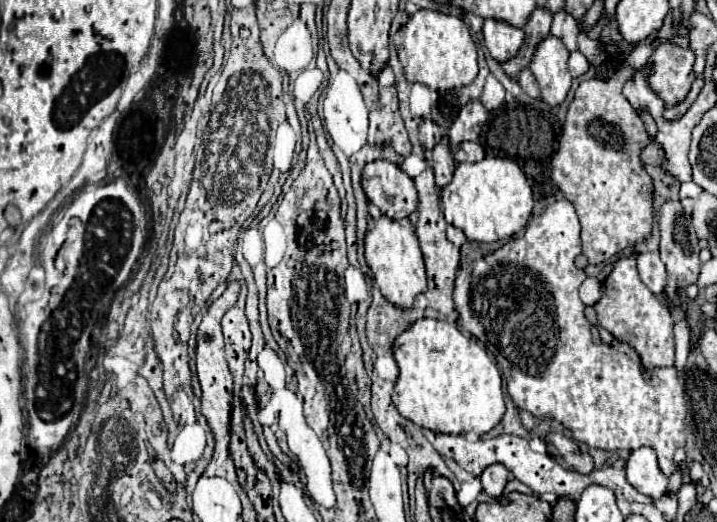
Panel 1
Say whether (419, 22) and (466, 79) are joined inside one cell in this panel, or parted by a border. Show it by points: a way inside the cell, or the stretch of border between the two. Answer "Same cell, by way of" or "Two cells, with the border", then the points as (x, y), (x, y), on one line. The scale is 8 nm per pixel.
Same cell, by way of (433, 55)

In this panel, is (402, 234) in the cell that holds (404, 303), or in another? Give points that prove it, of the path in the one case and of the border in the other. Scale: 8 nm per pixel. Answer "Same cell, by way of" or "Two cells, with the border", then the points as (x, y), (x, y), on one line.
Same cell, by way of (404, 301), (397, 244)

